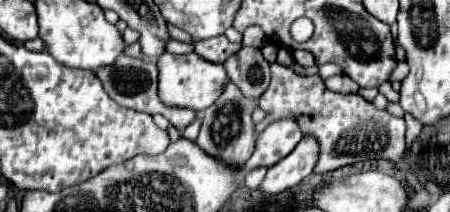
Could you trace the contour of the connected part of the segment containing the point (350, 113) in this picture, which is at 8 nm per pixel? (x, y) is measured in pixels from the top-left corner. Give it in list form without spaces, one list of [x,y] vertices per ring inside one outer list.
[[[272,65],[272,81],[258,101],[266,113],[264,121],[256,123],[254,131],[264,131],[270,123],[280,119],[294,119],[304,137],[314,137],[320,145],[320,157],[314,173],[326,173],[344,165],[354,165],[364,159],[386,159],[398,163],[404,155],[406,123],[386,111],[376,109],[360,95],[332,93],[324,87],[320,75],[296,75],[290,67]]]

